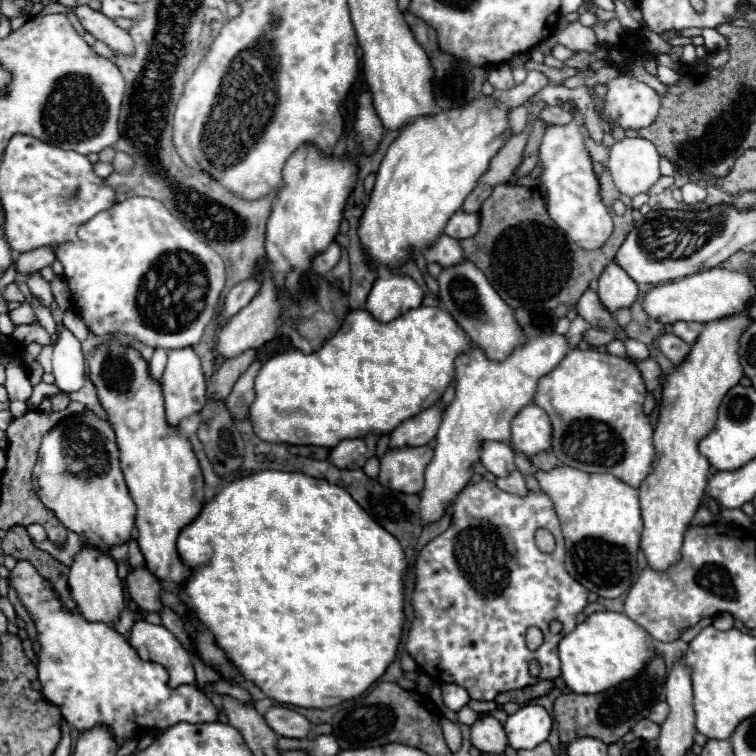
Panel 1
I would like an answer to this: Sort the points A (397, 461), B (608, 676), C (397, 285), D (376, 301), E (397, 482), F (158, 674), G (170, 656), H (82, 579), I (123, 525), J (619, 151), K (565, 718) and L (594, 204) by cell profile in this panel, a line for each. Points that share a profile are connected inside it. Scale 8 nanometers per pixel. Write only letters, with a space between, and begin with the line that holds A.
A E
B
C D
F
G
H
I
J
K
L

